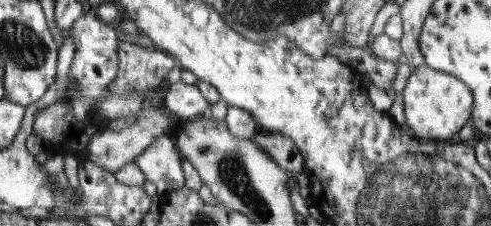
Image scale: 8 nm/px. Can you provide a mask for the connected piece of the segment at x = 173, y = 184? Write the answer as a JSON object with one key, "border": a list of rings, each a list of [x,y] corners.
{"border":[[[174,136],[158,137],[144,154],[134,162],[147,175],[147,180],[157,187],[157,194],[165,199],[175,190],[186,186],[184,159],[176,146]]]}

